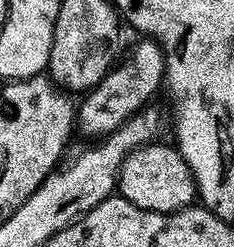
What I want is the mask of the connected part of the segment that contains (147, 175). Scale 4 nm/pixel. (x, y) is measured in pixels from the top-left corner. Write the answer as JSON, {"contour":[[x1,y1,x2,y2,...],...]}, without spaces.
{"contour":[[158,144,142,145,127,155,118,172,117,192,126,201,148,211,174,213,177,209,189,209,196,201,192,171,173,144]]}

